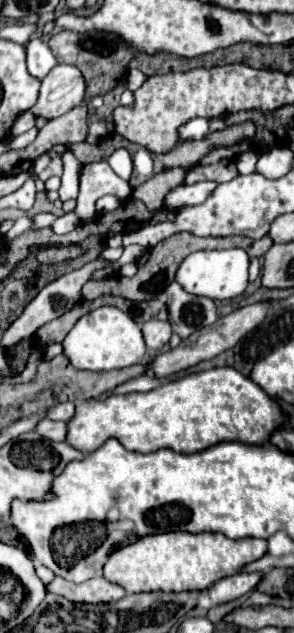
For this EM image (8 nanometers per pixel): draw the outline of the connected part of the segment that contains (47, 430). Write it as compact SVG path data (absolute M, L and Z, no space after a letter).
M41 420L37 426L35 426L35 432L39 436L45 436L49 440L65 440L65 434L67 434L67 424L65 422L53 422L53 420Z

